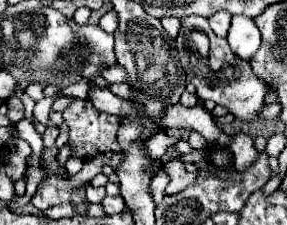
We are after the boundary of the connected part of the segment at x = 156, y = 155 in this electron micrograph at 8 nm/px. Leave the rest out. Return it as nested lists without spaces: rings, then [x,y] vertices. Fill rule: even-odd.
[[[160,131],[147,140],[145,146],[149,151],[150,159],[161,166],[161,157],[164,155],[167,148],[175,145],[177,142],[178,138],[169,137],[164,131]]]

